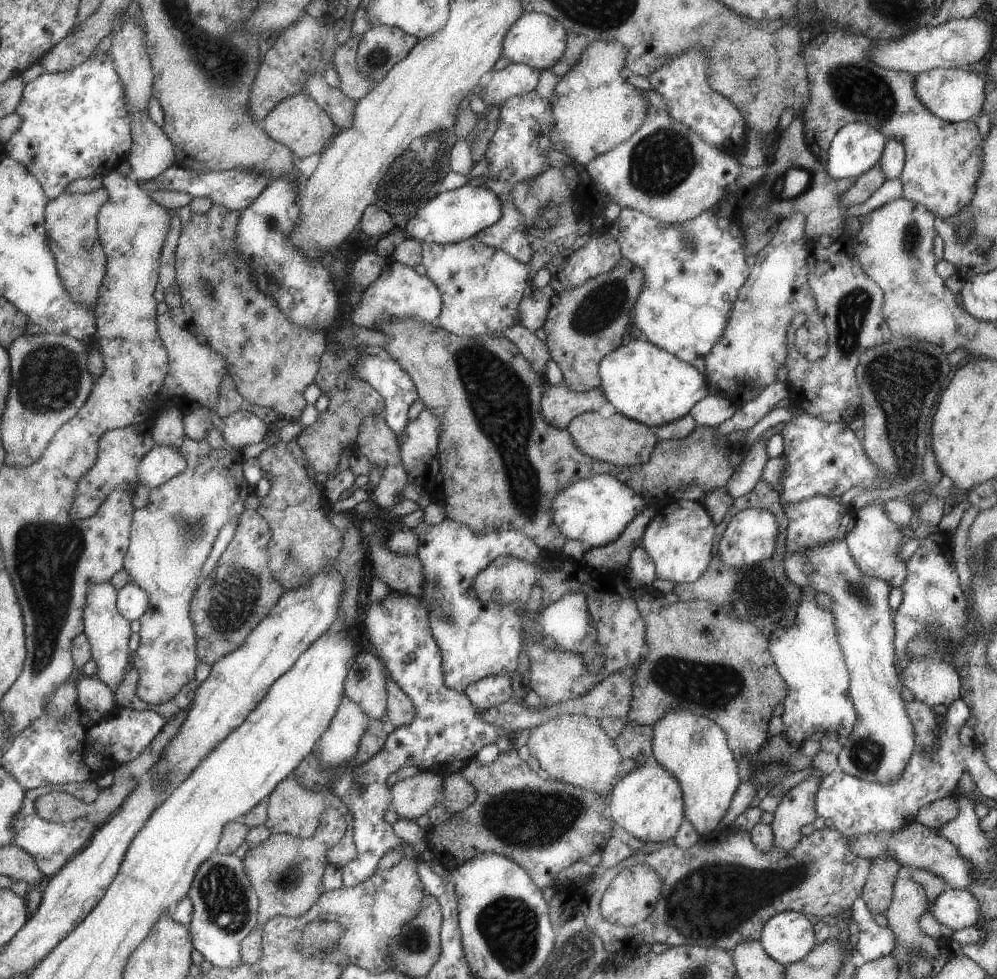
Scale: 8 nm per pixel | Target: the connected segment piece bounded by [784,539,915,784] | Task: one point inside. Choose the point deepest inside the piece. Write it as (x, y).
(880, 743)

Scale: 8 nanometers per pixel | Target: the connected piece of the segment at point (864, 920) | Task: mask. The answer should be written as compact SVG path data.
M860 893L853 900L850 917L859 926L859 939L853 950L857 951L863 961L875 961L891 954L895 947L893 932L888 926L877 926L867 911Z

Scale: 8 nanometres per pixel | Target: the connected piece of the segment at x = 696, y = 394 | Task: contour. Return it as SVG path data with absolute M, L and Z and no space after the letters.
M640 339L629 340L609 352L598 365L598 375L602 379L599 387L614 410L649 428L659 428L682 419L693 404L710 393L705 376L691 364Z

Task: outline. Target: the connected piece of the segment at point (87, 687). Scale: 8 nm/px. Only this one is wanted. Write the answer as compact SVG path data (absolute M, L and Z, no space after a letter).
M96 676L85 677L79 684L78 705L87 714L99 712L101 716L113 713L119 705L115 694Z

